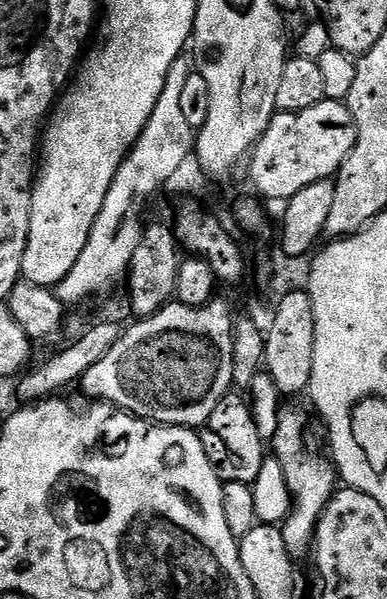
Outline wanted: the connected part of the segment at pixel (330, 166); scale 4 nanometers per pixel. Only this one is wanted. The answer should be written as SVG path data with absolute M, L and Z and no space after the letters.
M324 99L316 106L308 106L308 110L278 112L248 157L250 180L259 192L255 193L267 201L285 202L300 194L304 186L312 186L312 182L337 177L357 137L354 116L341 100Z

